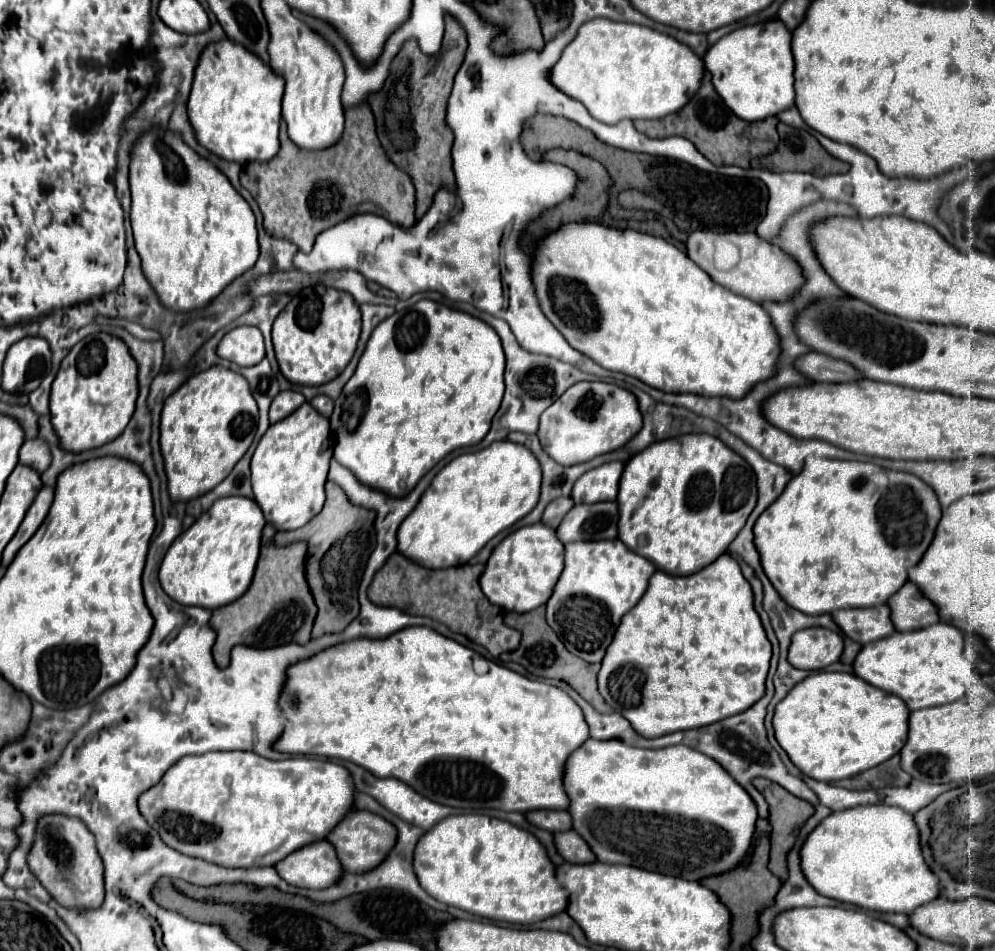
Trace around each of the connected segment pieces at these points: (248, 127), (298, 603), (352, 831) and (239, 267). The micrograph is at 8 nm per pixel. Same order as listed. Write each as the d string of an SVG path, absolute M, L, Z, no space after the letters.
M225 39L207 47L195 69L187 115L195 129L195 139L209 153L233 161L253 163L269 161L279 151L279 121L283 79L263 65L261 59L249 55L245 47Z
M267 541L261 545L261 555L251 587L237 601L215 609L211 615L209 625L217 633L217 641L213 645L213 659L219 669L225 669L229 665L229 653L235 645L269 649L285 643L309 643L317 607L305 581L305 551L305 543L275 547L273 541Z
M355 809L331 831L327 841L335 845L343 869L361 875L365 871L373 871L373 867L377 867L377 863L381 863L381 859L385 859L385 855L391 853L391 847L397 841L397 829L371 811Z
M153 129L133 147L129 169L131 183L131 229L143 275L157 291L167 311L193 311L207 307L229 283L249 271L259 257L255 215L249 203L231 187L227 177L209 161L191 151L179 135L169 129Z

